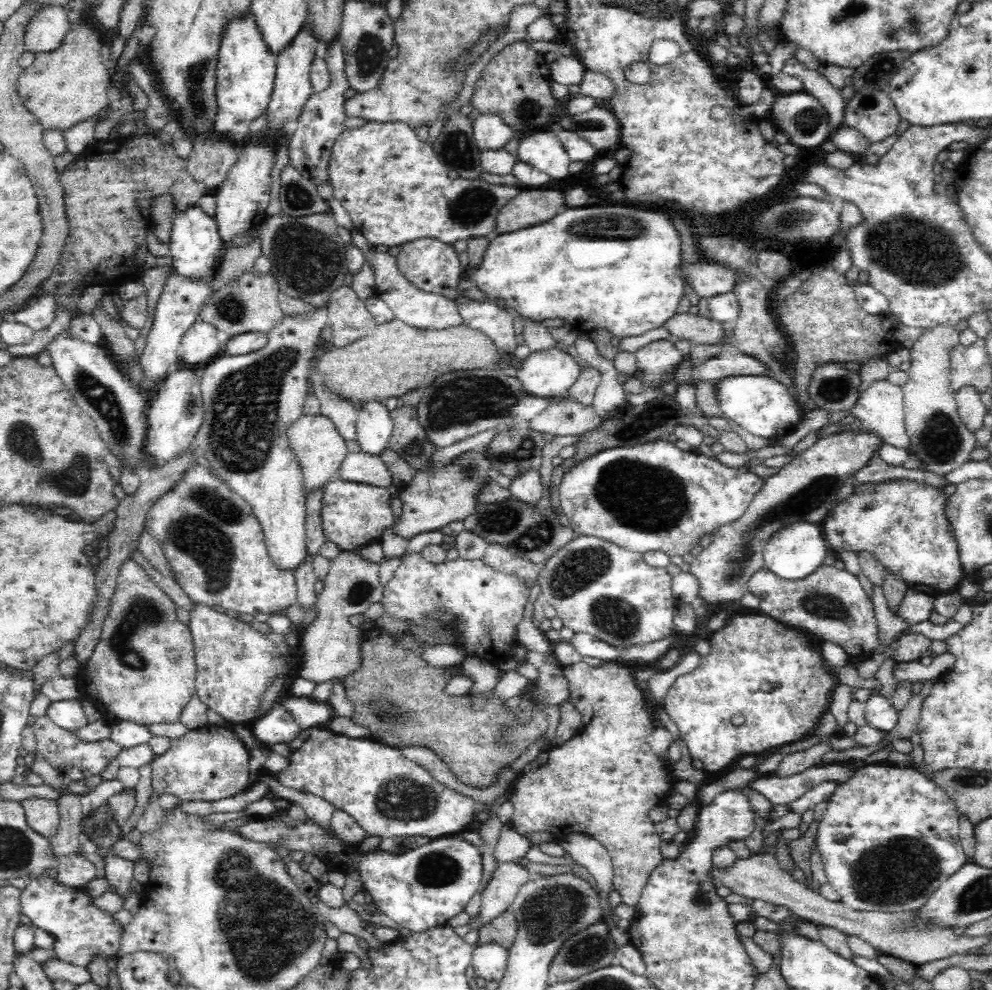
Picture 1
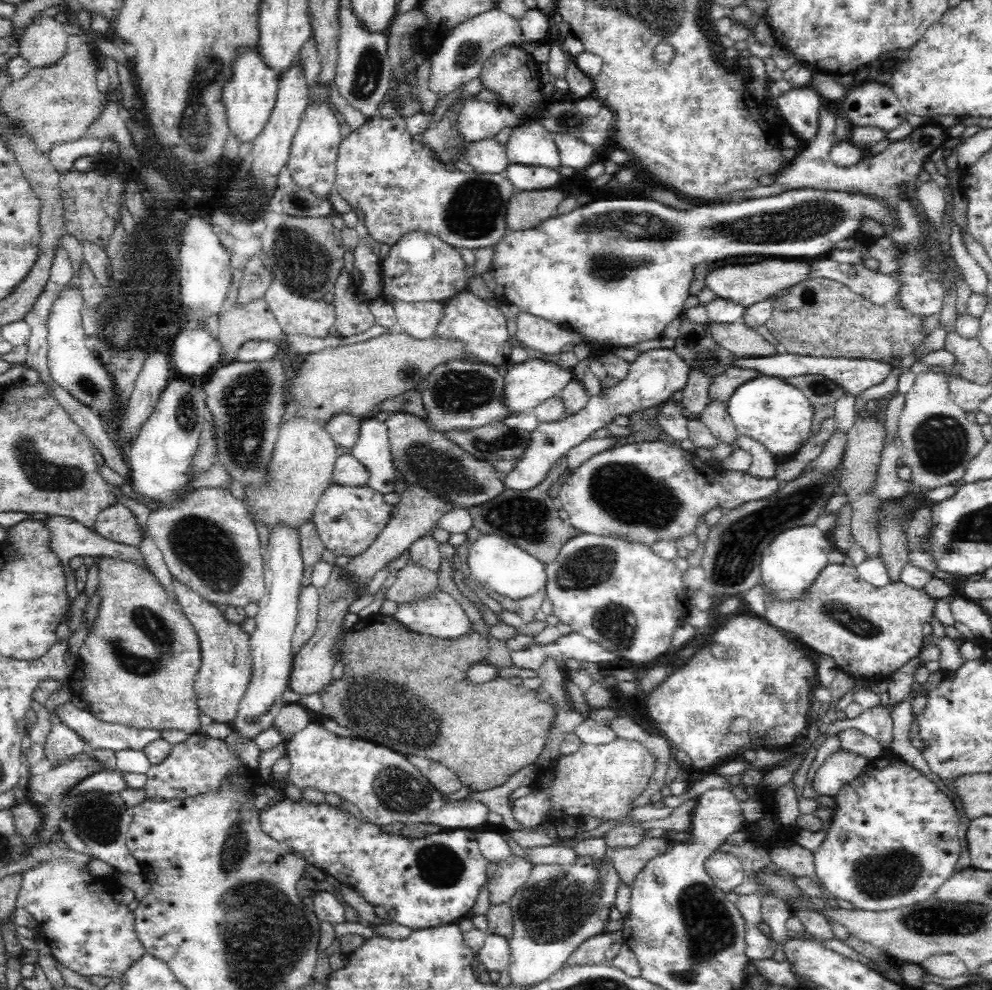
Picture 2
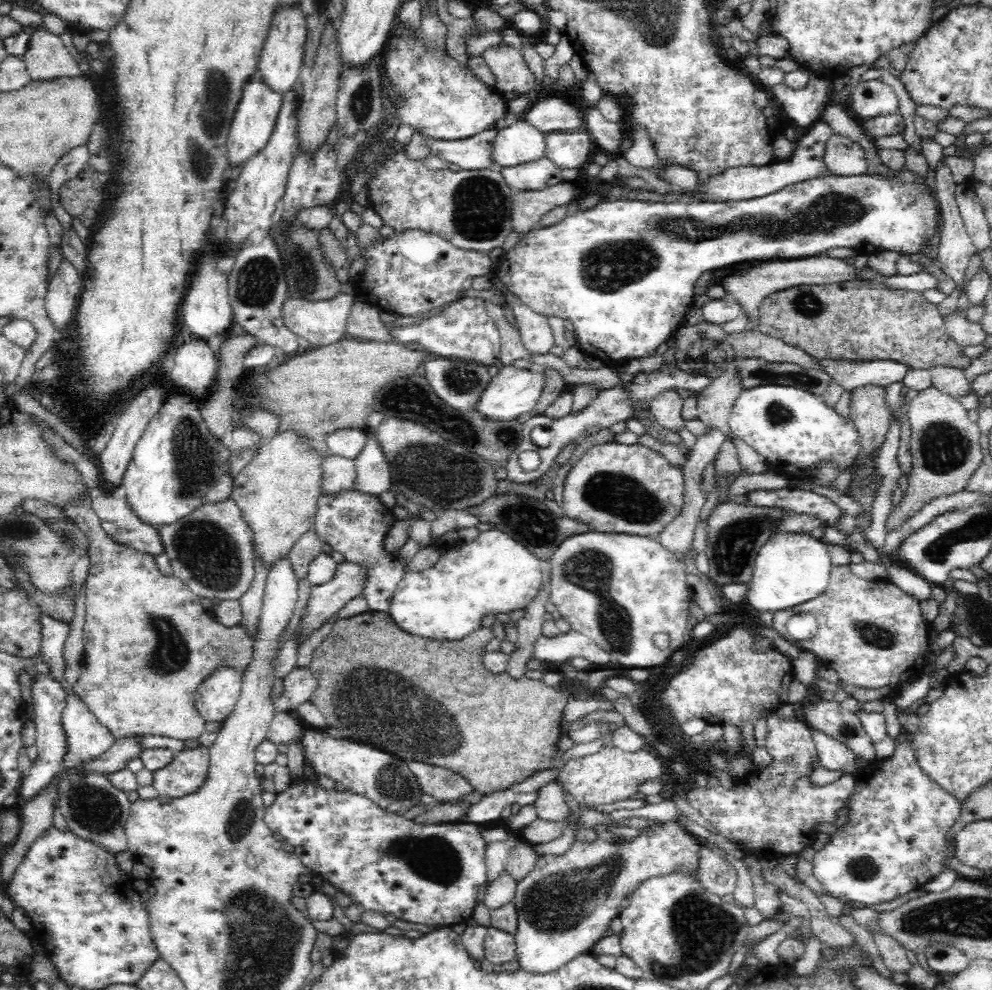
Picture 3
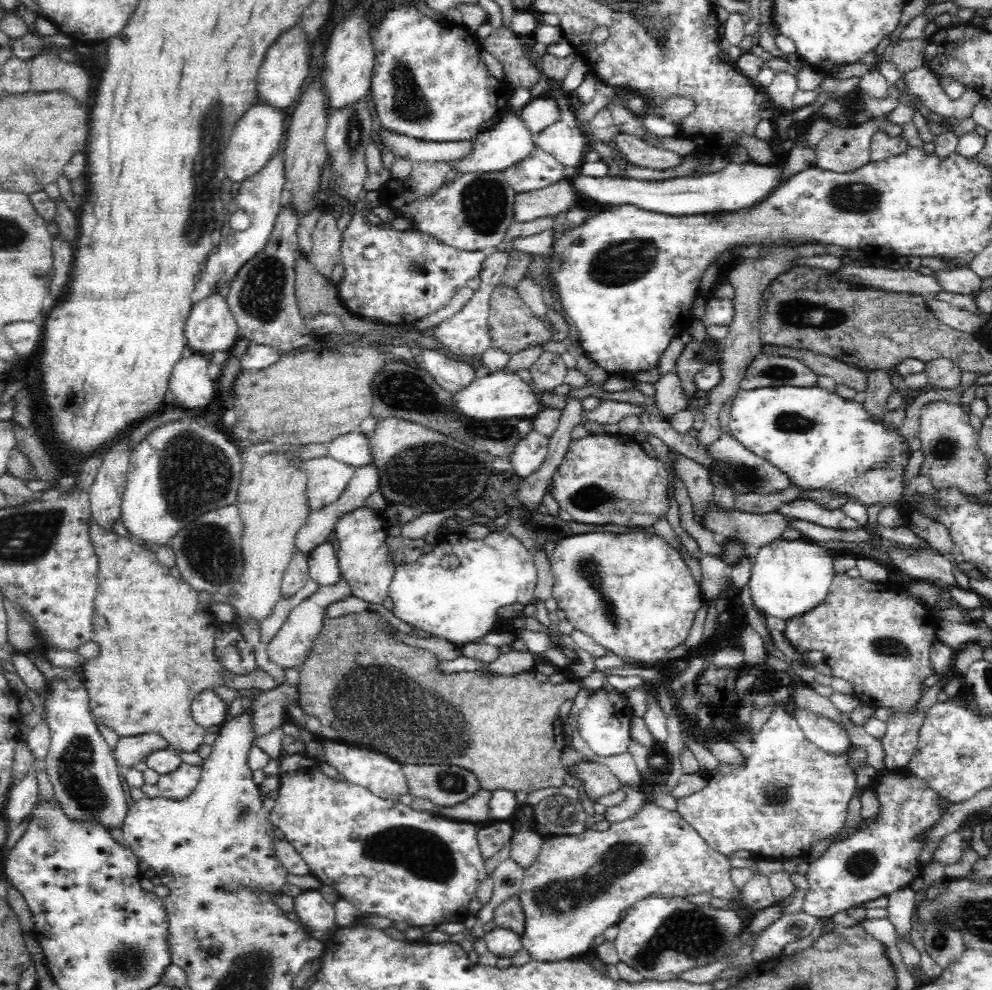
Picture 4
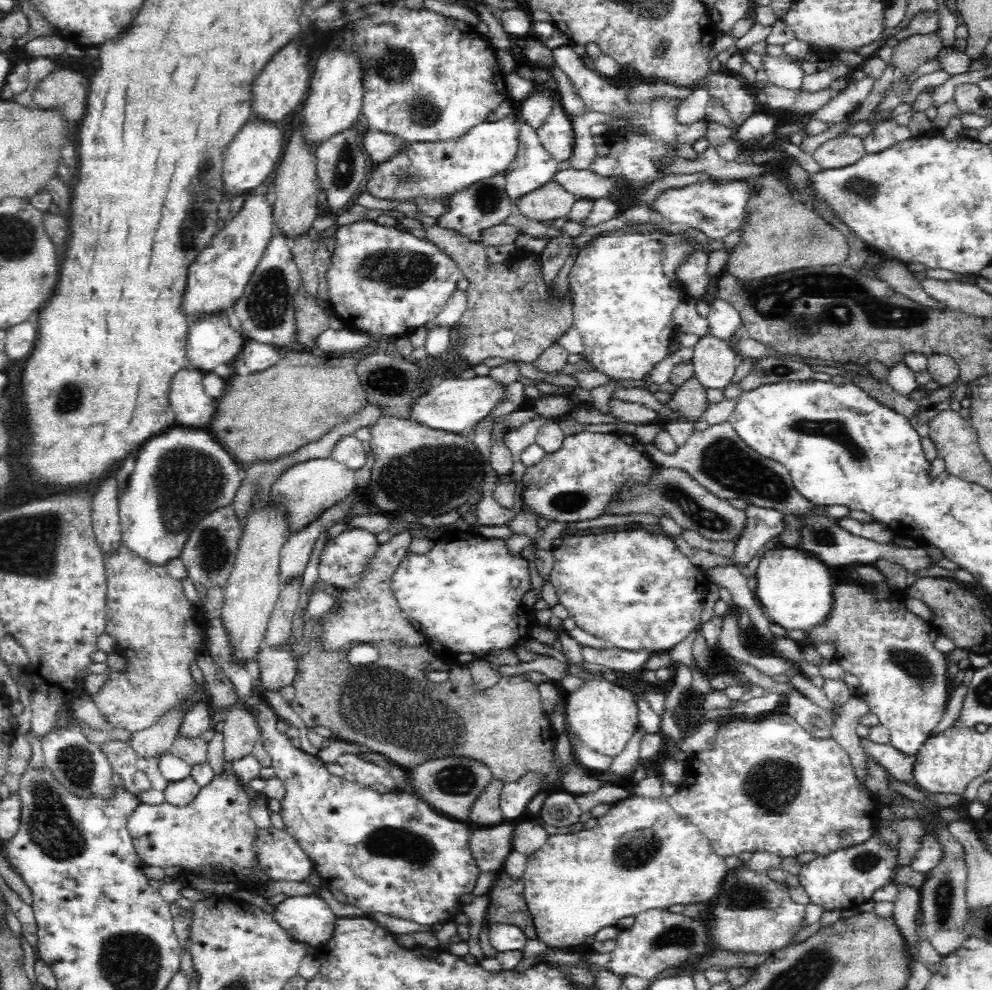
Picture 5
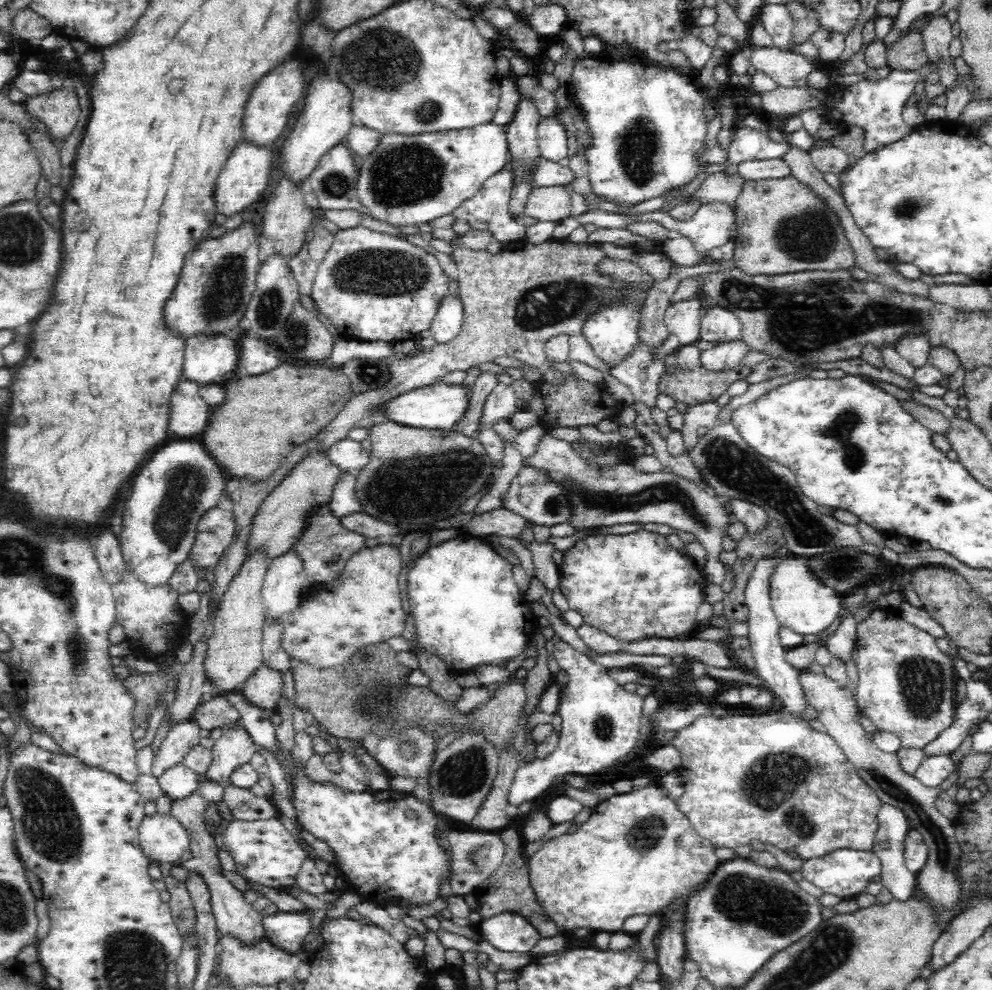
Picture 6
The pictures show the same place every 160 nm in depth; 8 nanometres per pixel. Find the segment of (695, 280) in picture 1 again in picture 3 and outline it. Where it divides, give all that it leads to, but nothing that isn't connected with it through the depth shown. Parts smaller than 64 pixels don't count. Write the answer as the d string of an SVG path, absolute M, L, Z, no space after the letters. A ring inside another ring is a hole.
M827 254L816 257L806 257L805 259L788 260L788 262L770 262L766 266L758 268L736 268L731 275L722 280L722 287L726 294L737 296L739 304L753 324L758 321L758 306L762 304L764 298L780 290L786 290L786 287L800 285L830 285L836 282L854 282L860 280L864 282L882 282L886 276L880 274L874 268L856 267L856 265L847 264L843 259L829 257Z

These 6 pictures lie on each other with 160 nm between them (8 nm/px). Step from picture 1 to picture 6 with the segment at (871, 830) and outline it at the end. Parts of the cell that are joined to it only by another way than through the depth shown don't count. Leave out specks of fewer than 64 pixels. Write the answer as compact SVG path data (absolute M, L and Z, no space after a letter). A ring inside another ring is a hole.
M839 849L826 856L804 861L800 872L804 879L810 880L816 886L824 889L824 893L854 898L867 884L878 880L881 873L881 860L874 852Z

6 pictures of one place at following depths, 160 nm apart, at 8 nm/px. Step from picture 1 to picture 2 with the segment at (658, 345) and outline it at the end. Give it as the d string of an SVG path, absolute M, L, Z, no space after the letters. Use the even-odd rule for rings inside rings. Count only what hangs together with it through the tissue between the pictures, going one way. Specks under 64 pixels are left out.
M650 349L640 353L638 358L630 363L626 379L591 396L588 402L574 414L553 421L539 422L538 426L530 432L528 448L514 463L512 470L506 474L505 488L523 491L538 486L546 478L546 473L558 458L598 430L612 424L616 418L628 417L632 412L659 406L670 399L674 392L683 390L689 380L689 372L686 363L676 355L673 349Z

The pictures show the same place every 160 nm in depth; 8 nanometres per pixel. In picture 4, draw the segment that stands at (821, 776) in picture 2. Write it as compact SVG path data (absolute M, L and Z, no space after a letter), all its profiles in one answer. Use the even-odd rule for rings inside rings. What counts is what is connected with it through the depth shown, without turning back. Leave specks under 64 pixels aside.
M800 706L794 708L794 718L806 738L820 749L830 753L848 751L847 748L850 746L848 733L834 719Z

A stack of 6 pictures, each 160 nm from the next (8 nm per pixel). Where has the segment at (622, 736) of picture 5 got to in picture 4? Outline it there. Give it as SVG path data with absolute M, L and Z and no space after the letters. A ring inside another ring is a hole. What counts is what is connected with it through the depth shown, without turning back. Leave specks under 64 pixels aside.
M601 688L595 690L588 696L584 708L579 710L578 731L588 748L598 756L612 756L620 754L628 750L630 740L630 722L634 718L632 706L628 703L628 698L624 692L614 693L607 692L606 689Z

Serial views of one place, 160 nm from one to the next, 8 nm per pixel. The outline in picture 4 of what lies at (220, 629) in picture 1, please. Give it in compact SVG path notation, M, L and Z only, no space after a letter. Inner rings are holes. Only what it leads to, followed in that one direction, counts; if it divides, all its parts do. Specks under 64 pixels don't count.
M209 689L204 690L191 702L191 717L194 719L195 724L206 730L210 726L222 726L227 720L228 704L224 704L219 700L219 696Z

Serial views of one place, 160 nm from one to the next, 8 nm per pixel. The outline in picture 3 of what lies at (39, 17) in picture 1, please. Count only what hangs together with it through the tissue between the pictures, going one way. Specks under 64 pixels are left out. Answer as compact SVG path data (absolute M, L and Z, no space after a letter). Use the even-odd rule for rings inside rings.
M41 28L34 31L30 36L28 50L22 57L27 66L32 81L40 82L44 80L58 80L58 78L76 78L84 76L80 70L80 64L68 53L60 36Z

